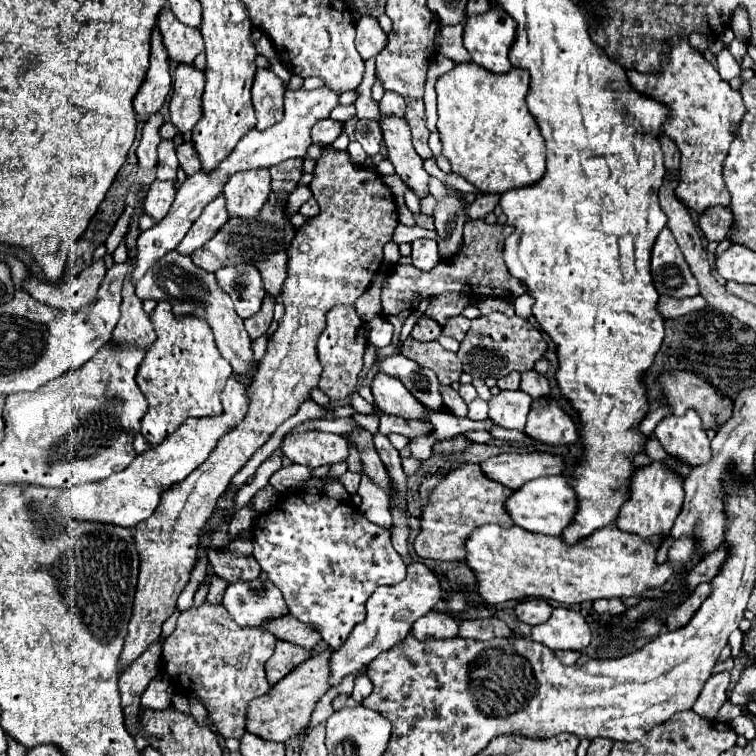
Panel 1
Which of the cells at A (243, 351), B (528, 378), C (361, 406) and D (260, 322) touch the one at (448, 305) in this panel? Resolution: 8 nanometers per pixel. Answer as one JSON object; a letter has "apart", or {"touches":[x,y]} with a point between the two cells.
{"A":"apart","B":"apart","C":"apart","D":"apart"}

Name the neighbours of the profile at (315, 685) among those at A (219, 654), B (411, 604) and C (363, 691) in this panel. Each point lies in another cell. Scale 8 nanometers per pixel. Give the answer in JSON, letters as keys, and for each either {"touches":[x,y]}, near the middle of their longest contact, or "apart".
{"A":{"touches":[249,705]},"B":{"touches":[329,668]},"C":"apart"}

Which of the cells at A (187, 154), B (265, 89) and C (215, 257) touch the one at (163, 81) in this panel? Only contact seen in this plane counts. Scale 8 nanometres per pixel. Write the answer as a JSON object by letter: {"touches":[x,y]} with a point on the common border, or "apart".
{"A":"apart","B":"apart","C":"apart"}

